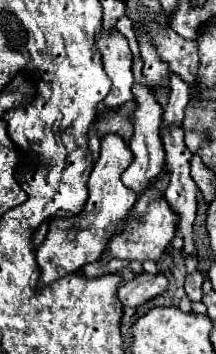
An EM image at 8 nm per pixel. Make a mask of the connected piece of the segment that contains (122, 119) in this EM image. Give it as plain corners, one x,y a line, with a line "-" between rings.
128,102
118,112
108,112
106,110
100,116
100,120
96,122
96,126
98,126
100,136
104,136
106,132
116,132
124,140
128,140
132,136
132,128
134,128
134,102

